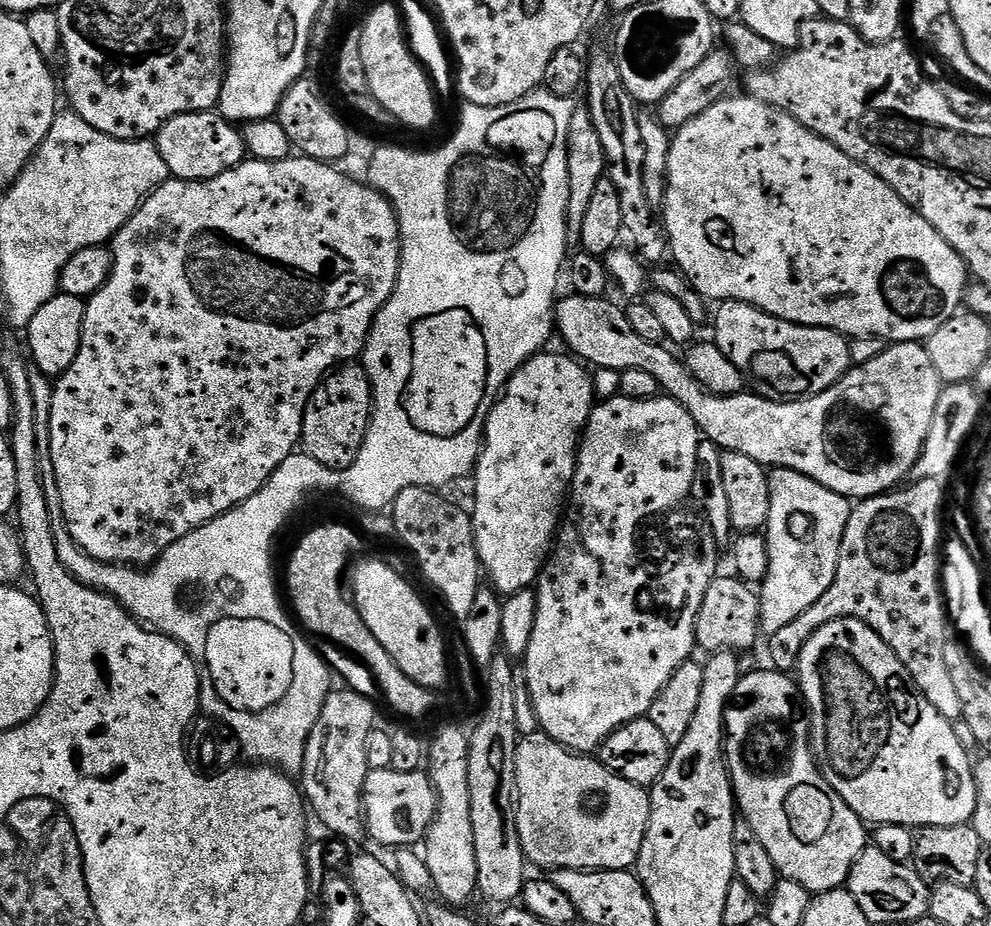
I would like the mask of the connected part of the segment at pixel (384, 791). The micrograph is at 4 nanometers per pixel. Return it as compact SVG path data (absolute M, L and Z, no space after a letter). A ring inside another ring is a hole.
M393 768L369 771L364 787L364 822L369 841L385 844L391 850L419 845L427 837L435 816L436 791L427 771L396 772Z

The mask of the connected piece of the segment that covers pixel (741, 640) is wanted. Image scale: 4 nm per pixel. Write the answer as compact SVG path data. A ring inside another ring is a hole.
M713 575L712 581L706 586L706 598L702 598L702 606L698 610L696 619L696 648L704 651L704 654L714 652L734 652L744 654L747 648L756 644L756 639L761 639L760 630L760 597L754 591L753 585L745 584L735 575Z

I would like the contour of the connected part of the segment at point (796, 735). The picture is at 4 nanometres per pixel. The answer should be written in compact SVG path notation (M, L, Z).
M745 671L741 675L724 715L724 758L728 762L728 777L732 780L739 815L758 834L758 842L766 846L783 879L798 882L813 894L845 887L854 862L869 843L869 829L820 773L812 753L799 683L791 675L767 671Z

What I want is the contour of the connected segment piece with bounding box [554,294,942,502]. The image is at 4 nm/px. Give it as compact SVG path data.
M568 294L568 297L561 299L554 308L554 328L562 339L568 343L567 351L573 357L579 358L585 365L596 368L609 368L613 374L619 374L626 370L646 370L646 374L654 377L654 382L660 384L660 391L663 395L677 400L690 414L690 418L694 418L694 422L700 428L700 435L705 440L712 440L721 450L725 452L741 452L746 454L746 458L754 458L754 462L764 465L765 468L771 470L773 468L793 468L798 474L806 474L806 478L814 478L814 482L818 482L822 486L826 486L826 490L834 490L834 494L842 494L851 498L853 501L859 502L868 499L869 496L882 496L885 492L891 492L897 486L903 485L905 481L911 477L912 468L918 462L918 458L924 452L924 443L926 436L930 434L930 422L934 422L934 410L938 410L938 398L942 391L942 381L938 370L934 370L934 362L930 362L930 354L927 347L923 343L913 342L910 344L893 343L882 354L878 354L878 358L870 358L870 362L865 364L857 364L848 369L848 373L843 376L834 386L830 386L825 392L820 392L816 396L805 396L803 398L788 398L781 402L776 398L768 398L772 400L763 400L760 396L751 396L748 390L738 393L737 396L717 396L701 386L692 373L688 370L688 365L683 359L680 360L675 356L671 347L664 344L651 344L646 342L646 338L638 338L638 333L634 331L634 326L630 326L628 321L628 313L623 307L619 308L616 304L611 304L608 298L598 296L577 296Z

